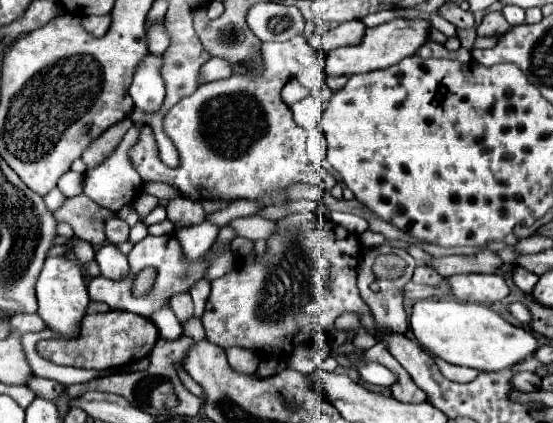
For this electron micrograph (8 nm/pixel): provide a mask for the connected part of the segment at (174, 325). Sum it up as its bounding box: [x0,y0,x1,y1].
[158,310,182,340]

